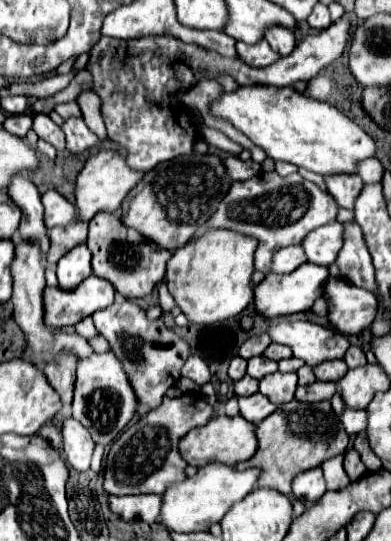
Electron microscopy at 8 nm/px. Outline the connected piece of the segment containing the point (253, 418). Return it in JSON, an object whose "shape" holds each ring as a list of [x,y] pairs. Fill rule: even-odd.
{"shape":[[[256,392],[252,396],[236,396],[236,400],[240,406],[240,416],[252,424],[264,420],[268,414],[272,414],[276,410],[276,406],[272,402],[268,402],[268,398],[264,398],[260,392]]]}

